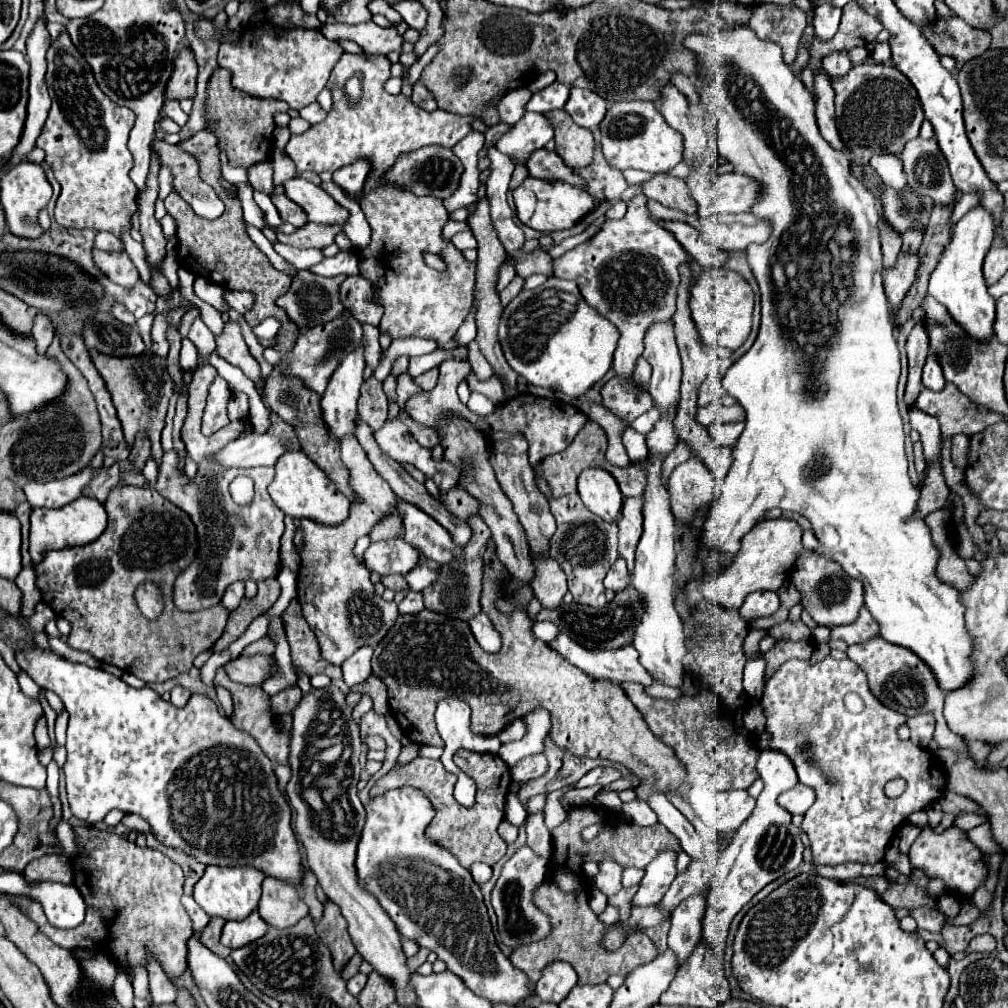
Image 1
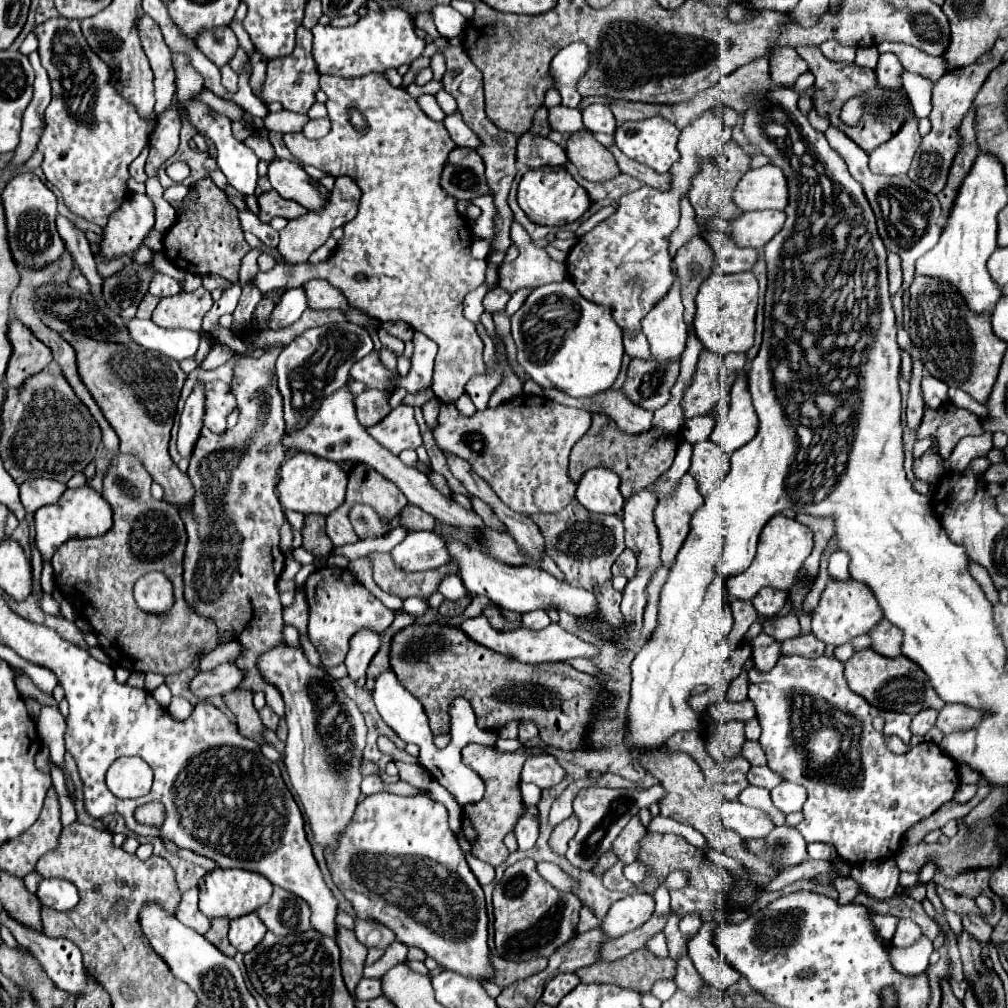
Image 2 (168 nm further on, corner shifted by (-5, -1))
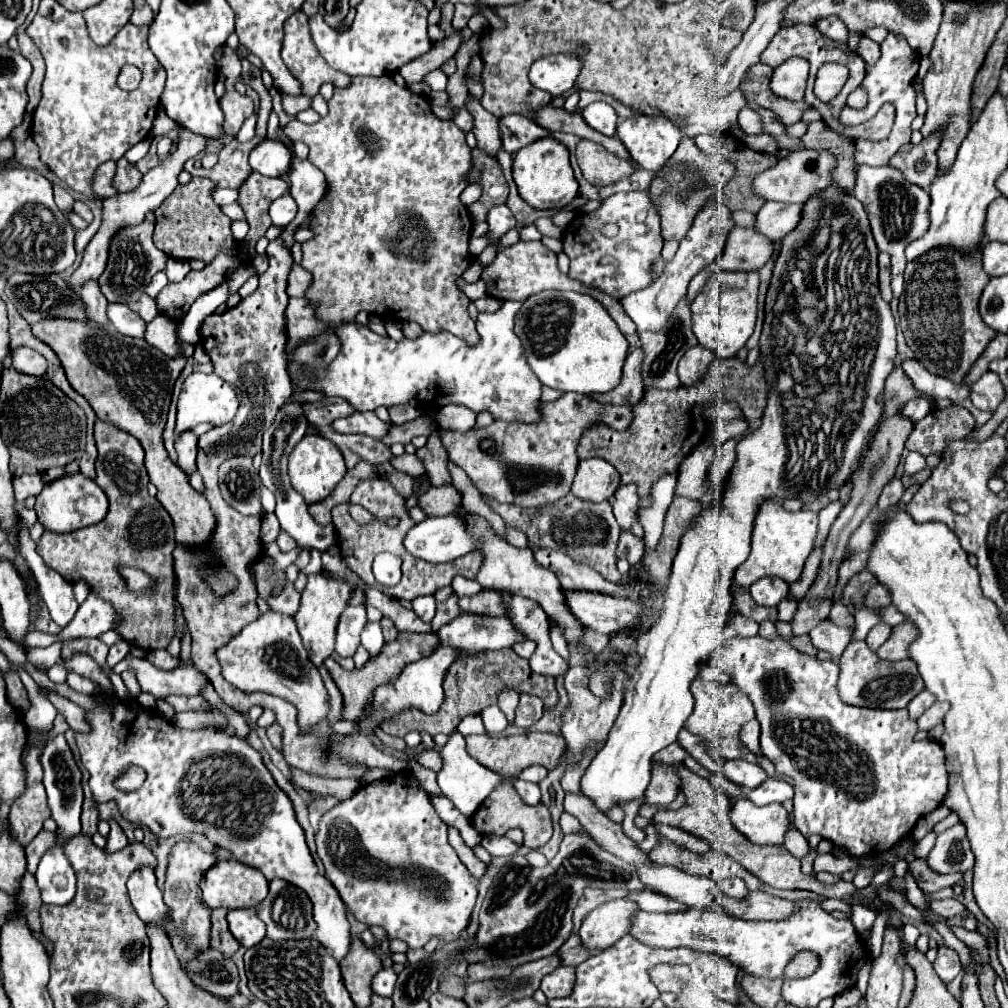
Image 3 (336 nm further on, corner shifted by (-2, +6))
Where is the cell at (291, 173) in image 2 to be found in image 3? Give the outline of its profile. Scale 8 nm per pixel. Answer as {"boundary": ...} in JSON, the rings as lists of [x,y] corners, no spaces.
{"boundary":[[[262,140],[248,158],[252,170],[262,176],[286,176],[290,170],[290,150],[276,140]]]}

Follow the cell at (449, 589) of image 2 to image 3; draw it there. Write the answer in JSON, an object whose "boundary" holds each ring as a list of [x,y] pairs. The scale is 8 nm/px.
{"boundary":[[[456,576],[456,580],[452,582],[452,588],[458,596],[474,596],[474,594],[484,590],[476,580],[466,580],[462,576]]]}

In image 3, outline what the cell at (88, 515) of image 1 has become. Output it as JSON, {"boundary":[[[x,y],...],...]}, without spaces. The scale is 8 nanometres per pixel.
{"boundary":[[[66,474],[50,484],[44,486],[40,496],[36,496],[36,512],[38,520],[44,524],[46,530],[52,532],[70,532],[80,530],[92,524],[98,524],[108,512],[108,496],[104,490],[90,478],[78,474]]]}

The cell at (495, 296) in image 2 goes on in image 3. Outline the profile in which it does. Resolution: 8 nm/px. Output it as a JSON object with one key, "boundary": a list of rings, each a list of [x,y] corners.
{"boundary":[[[458,278],[456,284],[458,284],[458,288],[460,288],[472,302],[478,300],[478,298],[482,298],[482,296],[486,296],[486,284],[484,284],[482,280],[478,280],[478,282],[474,282],[474,284],[468,284],[468,282],[462,282],[462,278]]]}

